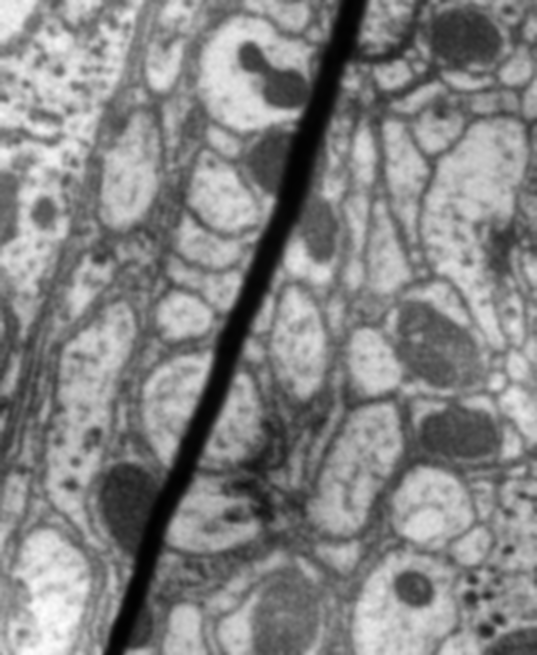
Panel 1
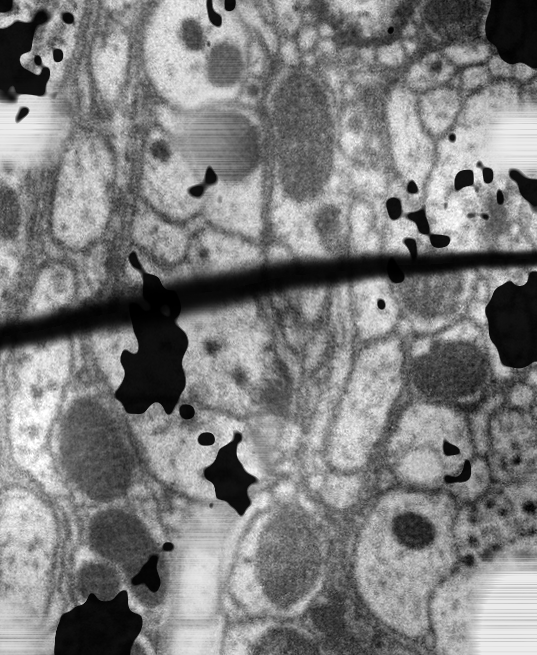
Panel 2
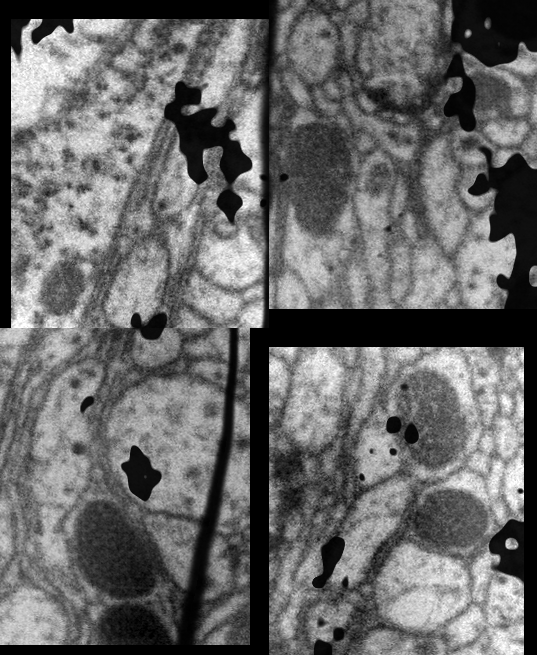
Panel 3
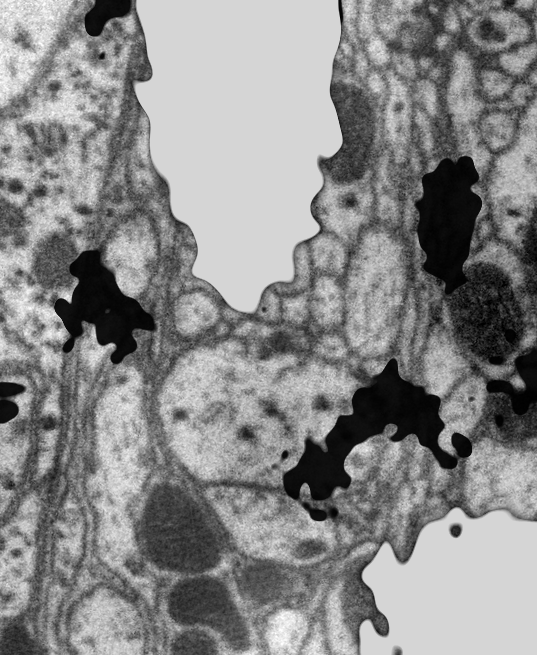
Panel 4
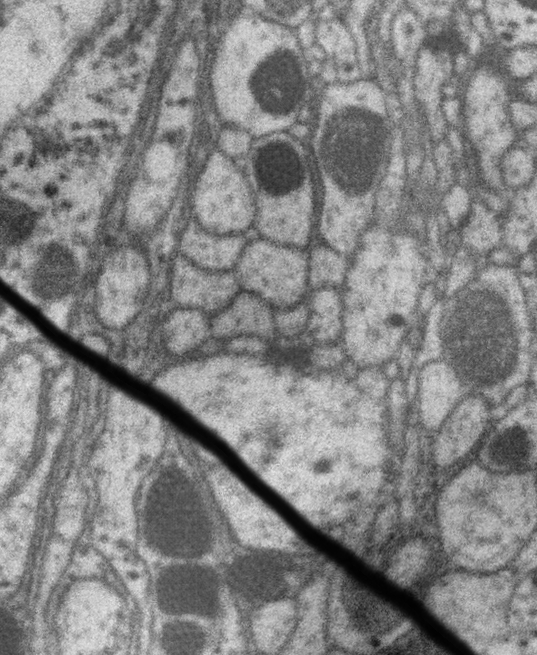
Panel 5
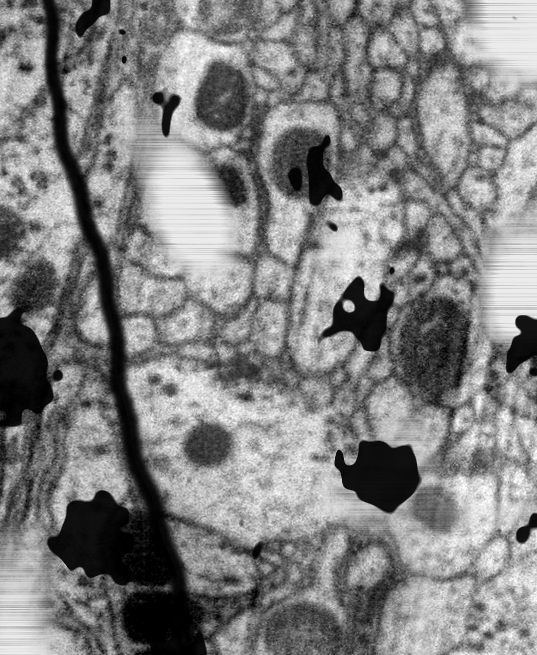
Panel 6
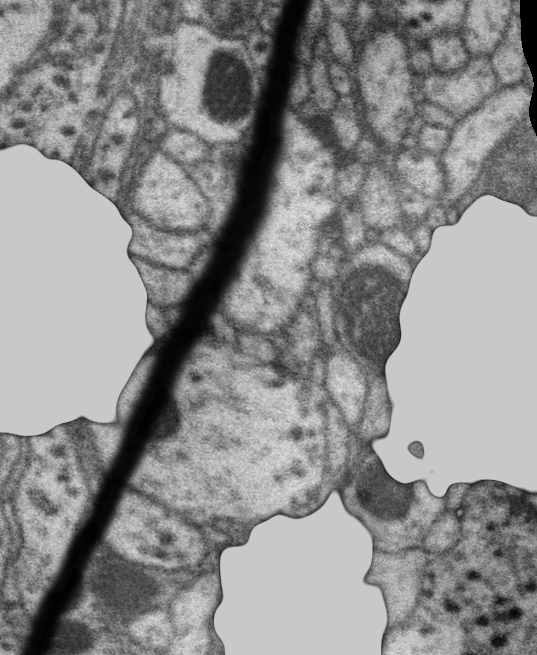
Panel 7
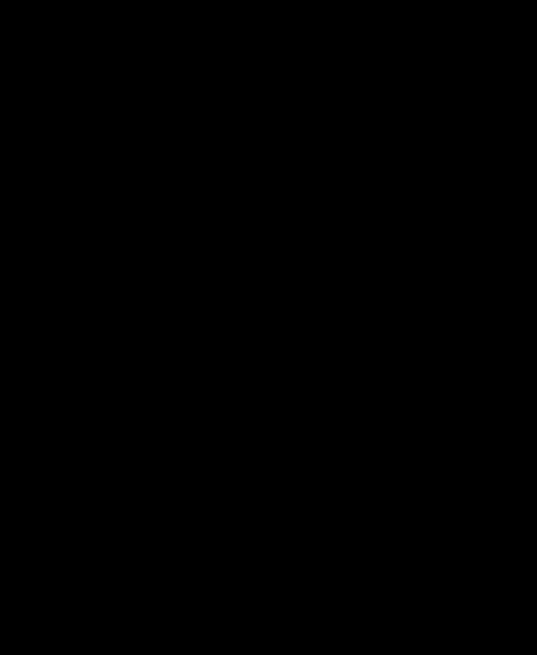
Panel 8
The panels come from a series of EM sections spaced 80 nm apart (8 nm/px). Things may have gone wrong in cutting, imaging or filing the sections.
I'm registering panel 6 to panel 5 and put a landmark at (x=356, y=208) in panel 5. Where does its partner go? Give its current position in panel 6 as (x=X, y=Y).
(x=306, y=226)

